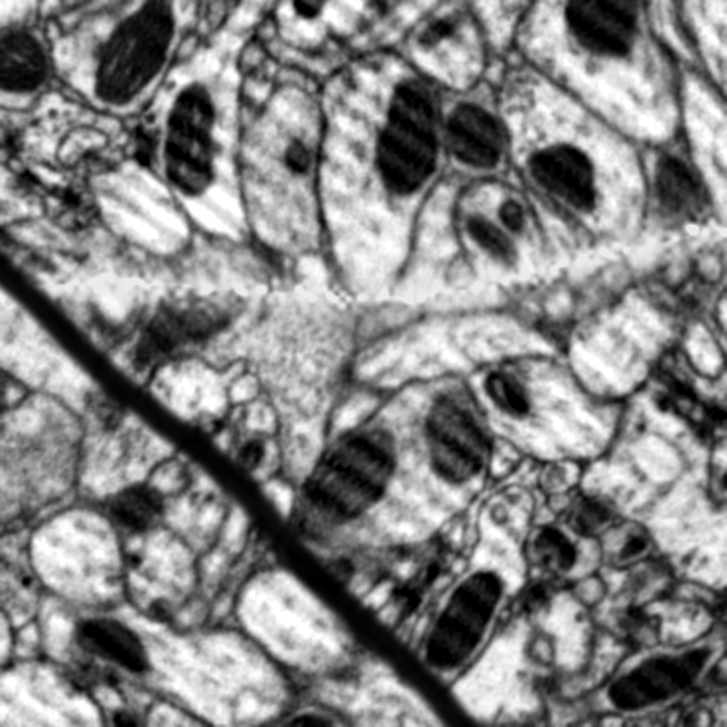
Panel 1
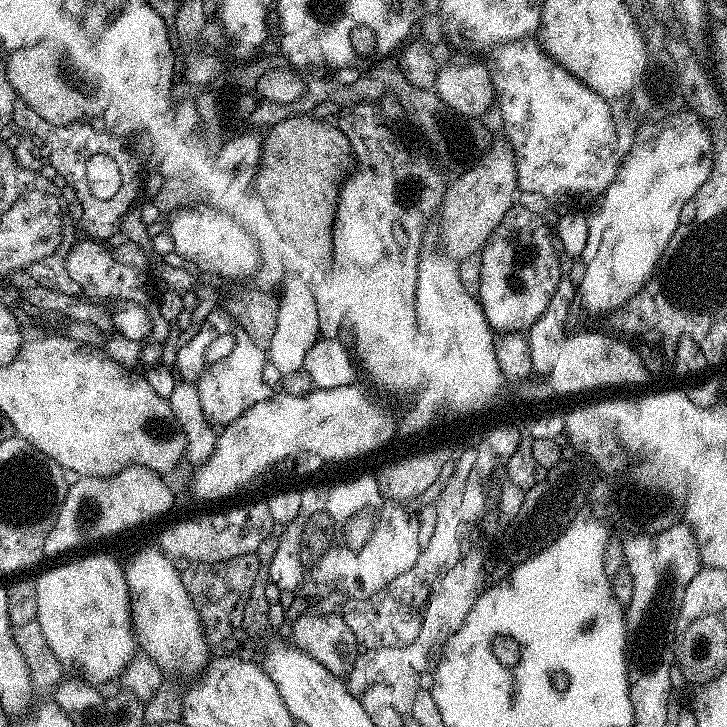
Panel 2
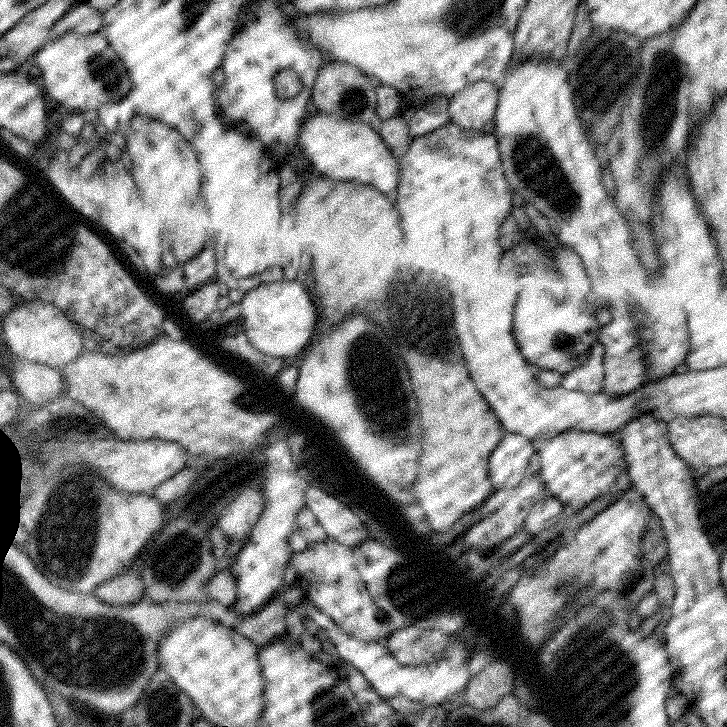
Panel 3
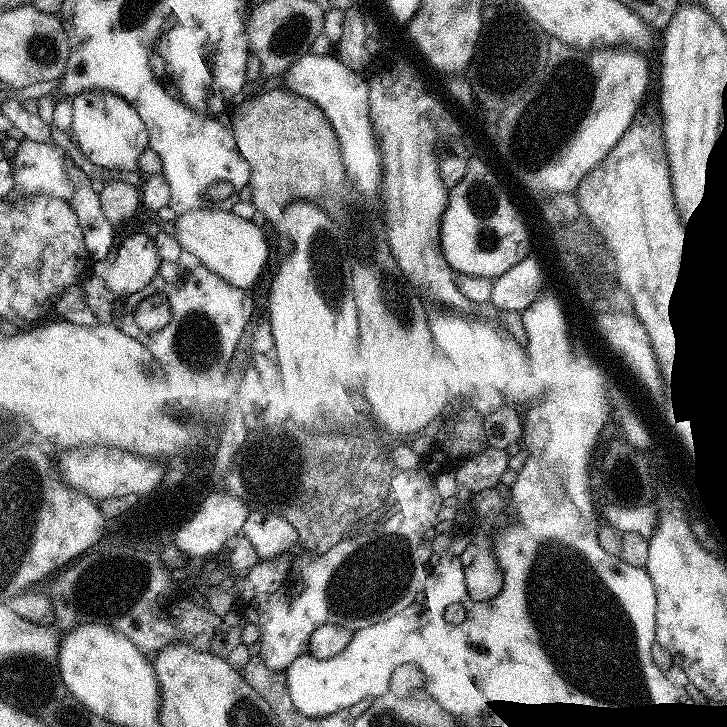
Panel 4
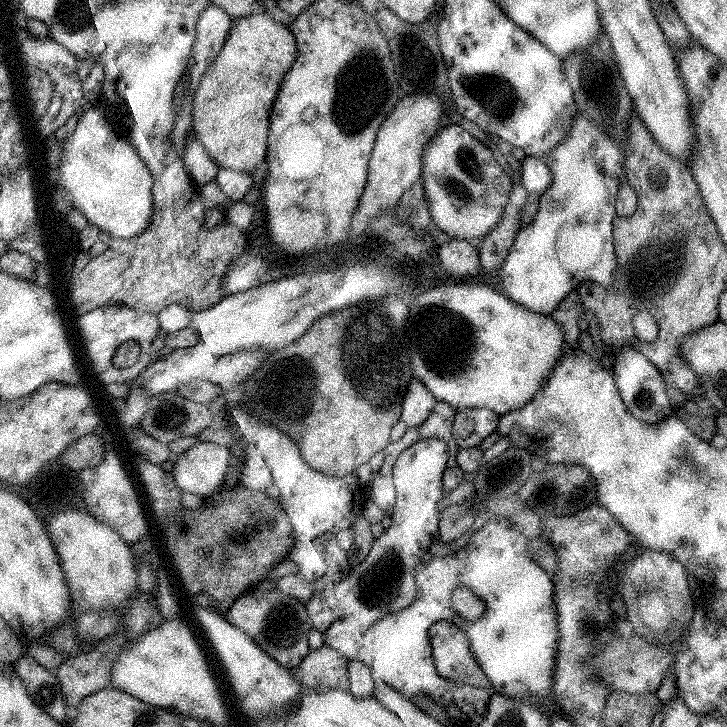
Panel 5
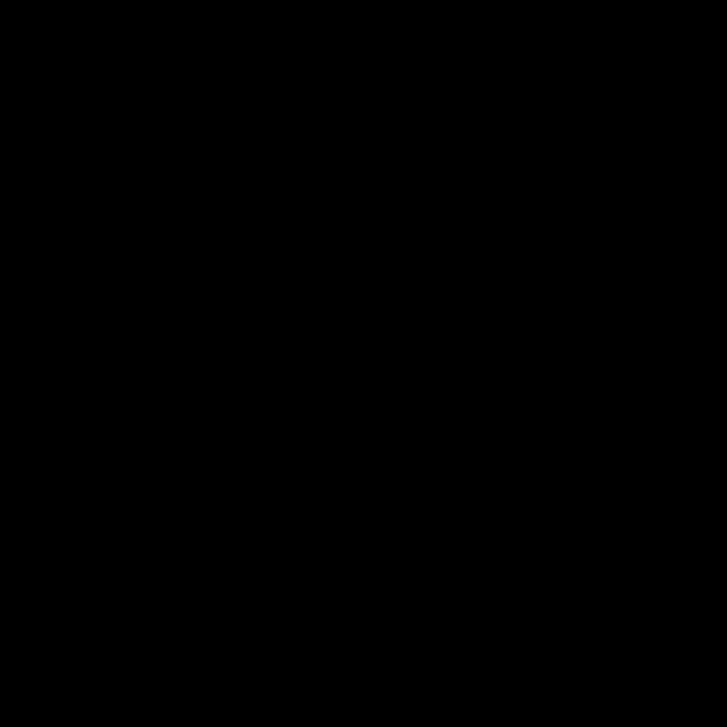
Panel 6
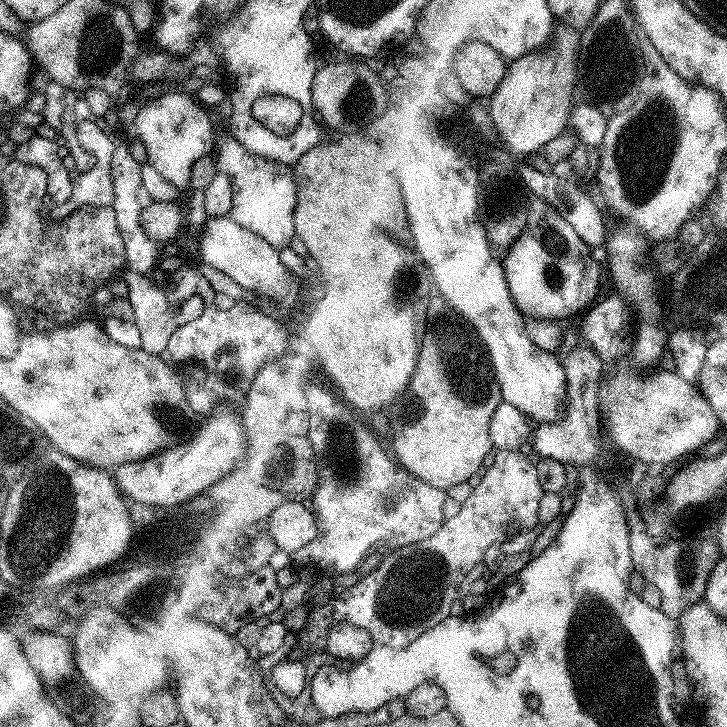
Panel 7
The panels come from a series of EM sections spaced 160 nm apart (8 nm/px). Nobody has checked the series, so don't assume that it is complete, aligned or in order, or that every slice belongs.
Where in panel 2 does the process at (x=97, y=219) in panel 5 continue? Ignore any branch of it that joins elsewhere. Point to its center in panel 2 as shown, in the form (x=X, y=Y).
(x=206, y=237)

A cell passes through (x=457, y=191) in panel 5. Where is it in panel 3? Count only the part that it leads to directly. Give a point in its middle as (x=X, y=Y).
(x=555, y=328)

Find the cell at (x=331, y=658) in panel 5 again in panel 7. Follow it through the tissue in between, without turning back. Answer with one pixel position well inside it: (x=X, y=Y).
(x=429, y=700)

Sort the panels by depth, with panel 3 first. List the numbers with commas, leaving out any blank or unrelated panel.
3, 4, 7, 2, 5, 1

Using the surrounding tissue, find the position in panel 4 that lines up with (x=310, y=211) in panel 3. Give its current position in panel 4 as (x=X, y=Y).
(x=269, y=128)

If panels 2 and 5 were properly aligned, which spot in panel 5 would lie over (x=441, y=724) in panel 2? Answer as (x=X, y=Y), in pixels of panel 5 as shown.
(x=378, y=709)

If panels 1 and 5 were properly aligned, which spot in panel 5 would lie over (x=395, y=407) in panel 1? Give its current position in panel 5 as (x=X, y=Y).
(x=306, y=347)

